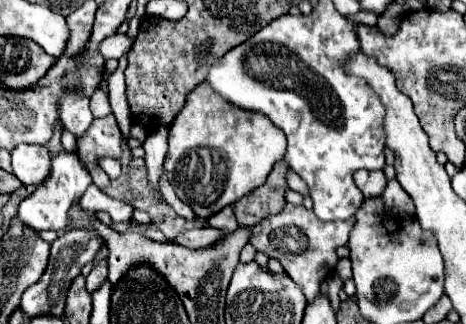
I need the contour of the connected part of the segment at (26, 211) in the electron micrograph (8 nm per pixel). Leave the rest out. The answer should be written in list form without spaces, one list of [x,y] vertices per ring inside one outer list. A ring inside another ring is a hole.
[[[75,153],[55,155],[51,175],[35,189],[35,193],[31,193],[19,205],[17,217],[21,217],[23,221],[29,221],[31,227],[37,229],[38,232],[43,231],[43,229],[63,231],[67,227],[67,223],[69,223],[69,207],[71,207],[71,203],[77,201],[89,185],[91,185],[91,175],[81,167],[81,163],[79,163]]]

